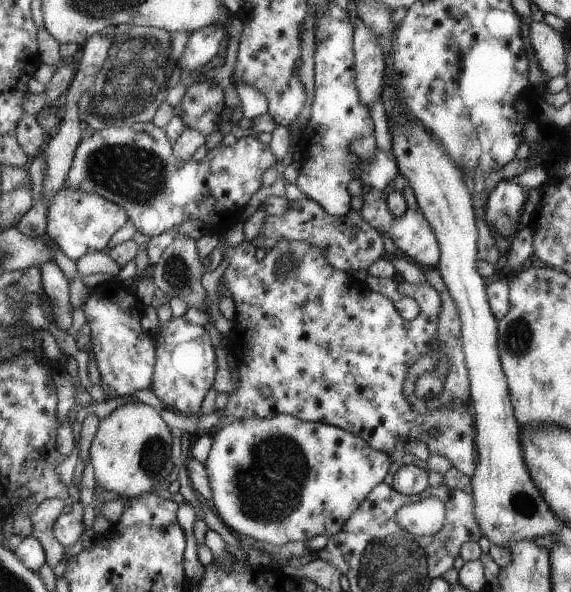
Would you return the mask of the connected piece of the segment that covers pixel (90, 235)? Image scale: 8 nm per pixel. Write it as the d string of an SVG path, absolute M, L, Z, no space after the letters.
M63 186L48 204L45 234L67 258L76 261L87 253L106 250L111 235L119 230L128 218L126 211L119 205L99 195Z

